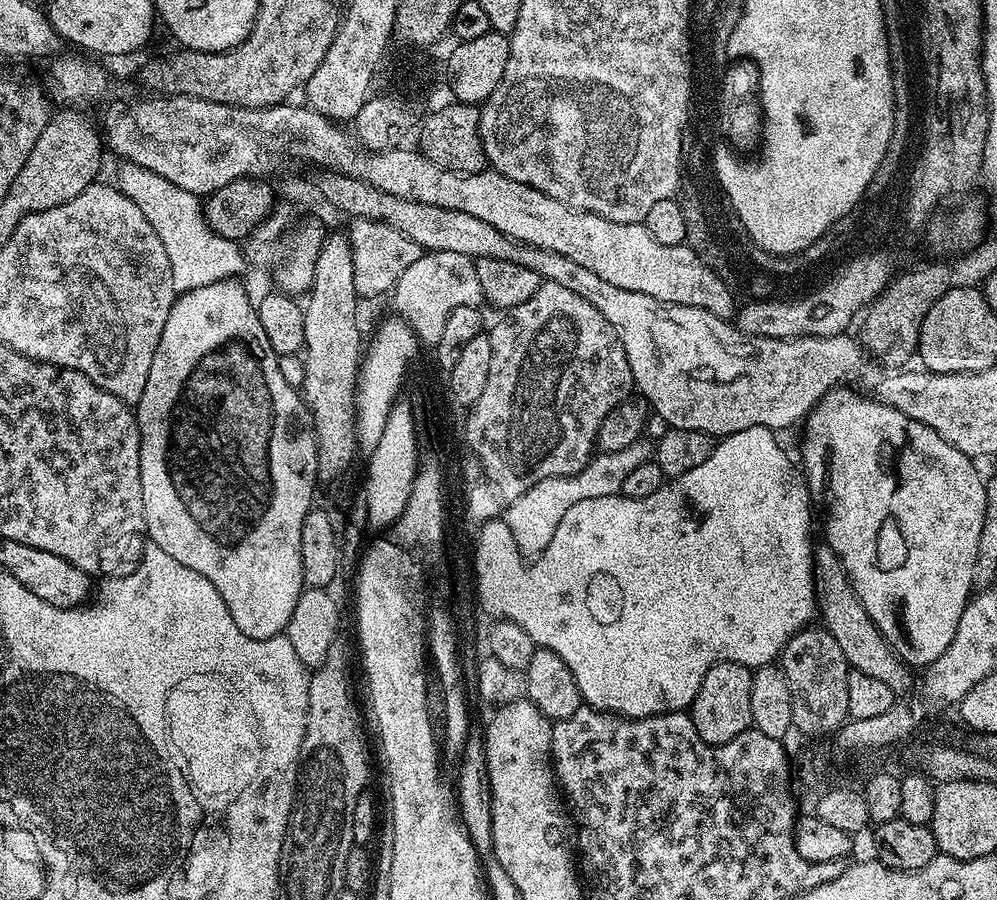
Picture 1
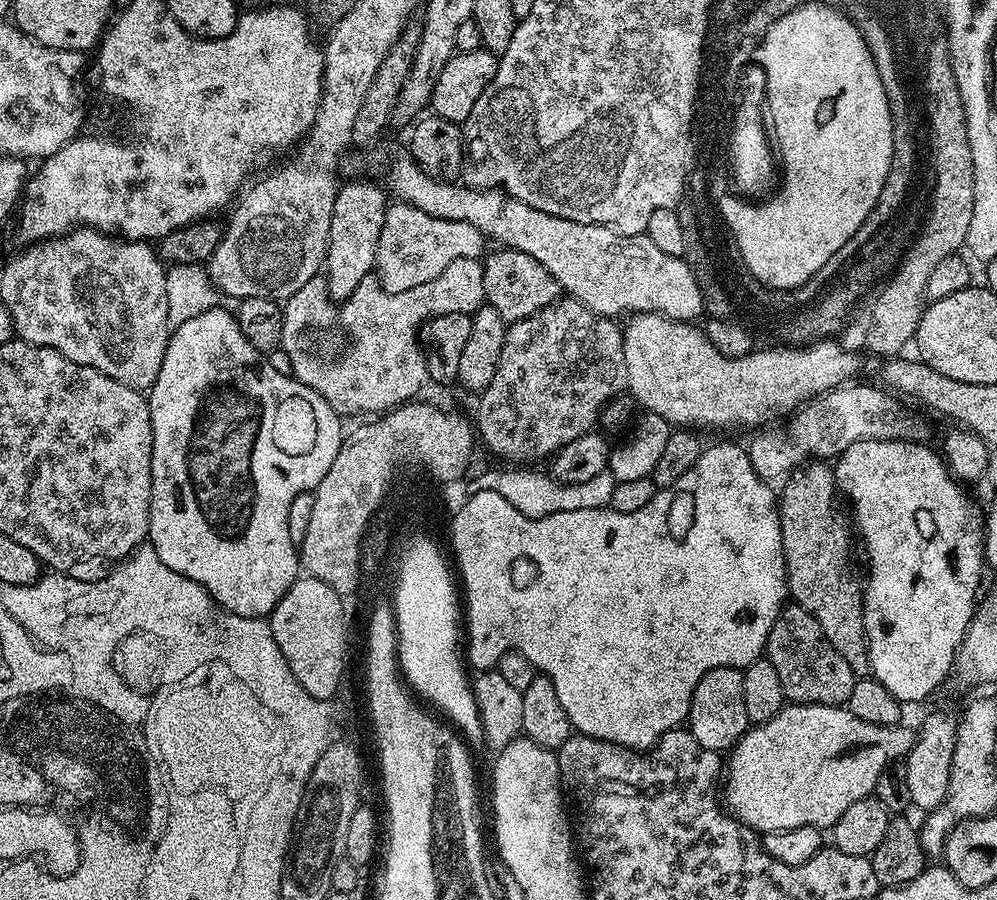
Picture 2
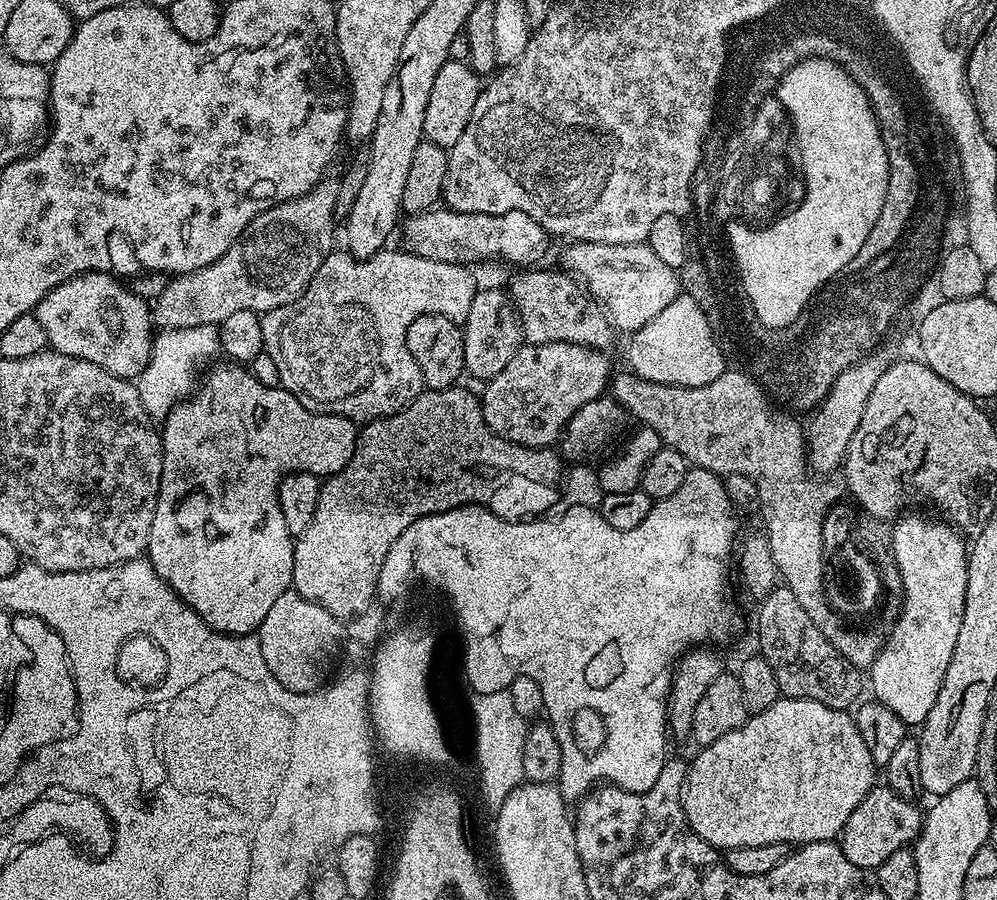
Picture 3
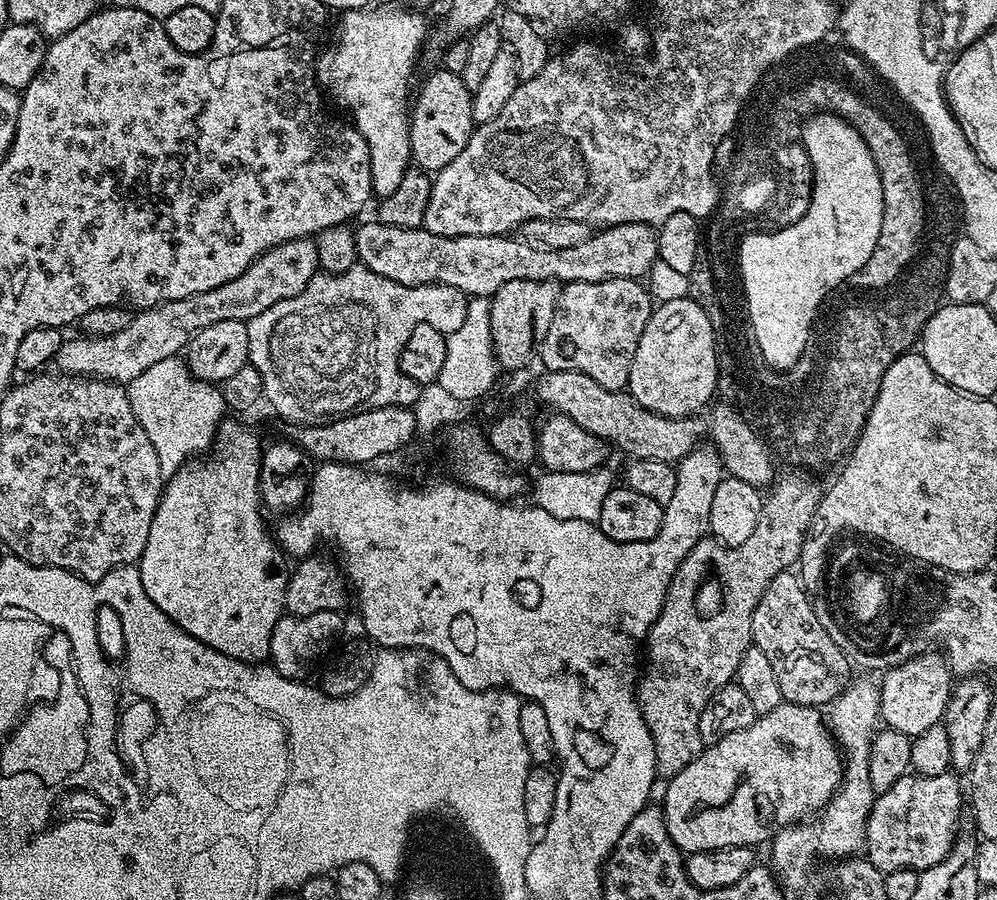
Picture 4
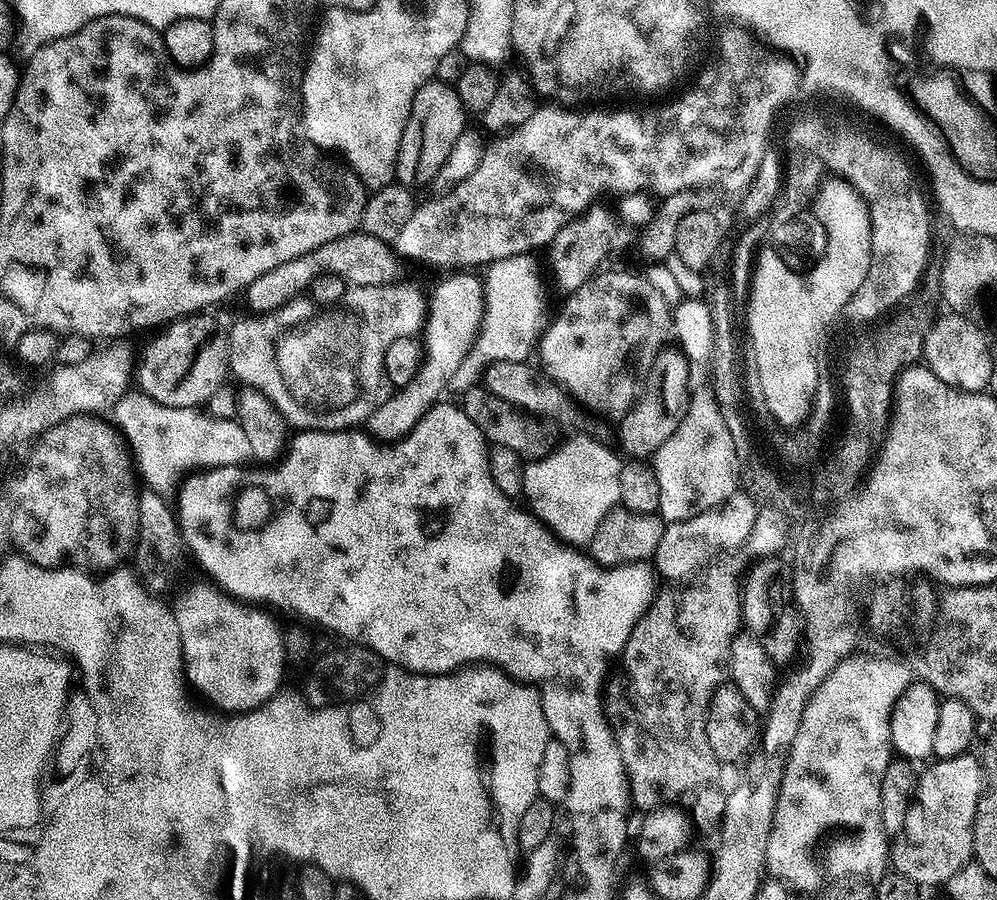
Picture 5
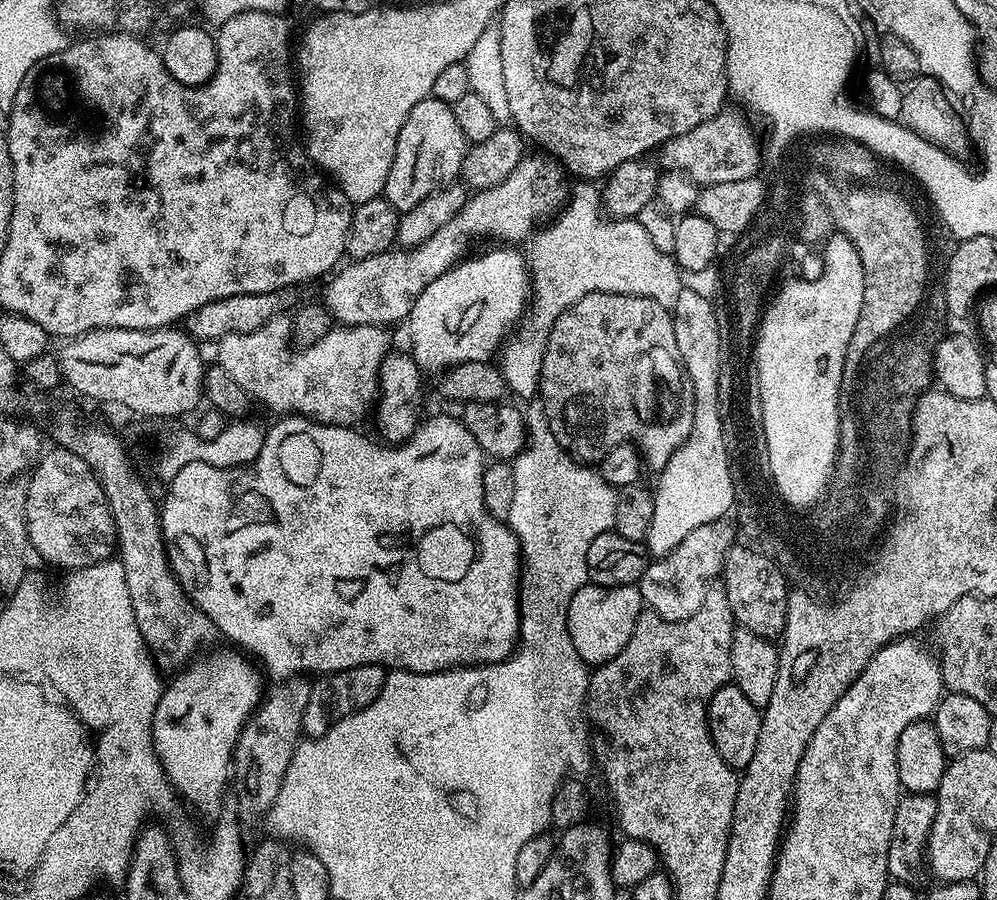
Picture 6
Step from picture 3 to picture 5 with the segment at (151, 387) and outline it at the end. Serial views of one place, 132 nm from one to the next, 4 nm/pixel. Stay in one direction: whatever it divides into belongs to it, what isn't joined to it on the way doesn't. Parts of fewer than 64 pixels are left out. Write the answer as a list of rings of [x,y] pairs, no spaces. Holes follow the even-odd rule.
[[[129,390],[112,407],[110,416],[134,457],[139,479],[143,483],[144,480],[148,483],[145,484],[147,491],[156,492],[159,496],[165,498],[171,497],[171,492],[173,495],[179,489],[185,477],[197,470],[244,466],[252,460],[250,441],[246,439],[246,430],[242,430],[240,423],[236,420],[214,418],[200,408],[162,406],[158,402],[154,402],[154,398],[150,398],[145,392]]]

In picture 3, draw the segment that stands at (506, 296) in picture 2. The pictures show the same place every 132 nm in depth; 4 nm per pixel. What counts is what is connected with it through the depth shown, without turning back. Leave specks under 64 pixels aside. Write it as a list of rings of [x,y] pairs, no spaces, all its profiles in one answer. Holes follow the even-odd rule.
[[[542,266],[531,270],[520,270],[512,280],[510,295],[516,305],[520,317],[522,336],[529,344],[549,344],[550,342],[570,342],[571,344],[587,344],[589,348],[601,350],[611,349],[614,329],[607,312],[588,295],[587,291],[567,271],[546,272]]]

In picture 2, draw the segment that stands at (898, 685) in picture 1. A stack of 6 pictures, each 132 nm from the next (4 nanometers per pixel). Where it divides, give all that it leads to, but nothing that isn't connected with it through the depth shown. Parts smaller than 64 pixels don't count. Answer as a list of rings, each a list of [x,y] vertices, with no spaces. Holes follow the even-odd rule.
[[[808,462],[796,468],[783,481],[784,489],[778,492],[780,510],[780,537],[784,551],[784,565],[788,575],[788,595],[802,610],[806,610],[822,626],[822,634],[850,662],[850,670],[857,674],[869,671],[868,666],[868,635],[864,629],[864,593],[860,591],[853,575],[844,565],[844,535],[849,532],[845,525],[836,521],[832,513],[832,495],[837,495],[838,485],[833,469],[824,462]]]

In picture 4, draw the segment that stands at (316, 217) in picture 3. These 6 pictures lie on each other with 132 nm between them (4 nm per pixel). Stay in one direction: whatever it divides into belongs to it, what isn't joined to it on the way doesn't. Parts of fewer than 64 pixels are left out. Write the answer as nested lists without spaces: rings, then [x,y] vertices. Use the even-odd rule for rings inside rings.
[[[304,237],[280,244],[260,255],[238,278],[231,279],[230,282],[223,283],[214,290],[190,295],[189,298],[167,300],[165,304],[156,304],[152,308],[137,311],[136,317],[125,328],[120,328],[117,332],[110,333],[109,336],[102,336],[98,340],[65,339],[64,345],[60,347],[56,355],[55,367],[60,367],[57,369],[69,376],[94,376],[97,380],[106,380],[126,386],[131,380],[138,378],[138,374],[150,370],[154,362],[162,362],[172,356],[177,357],[187,347],[189,341],[206,327],[224,321],[247,323],[258,314],[262,314],[263,310],[274,306],[274,303],[296,297],[317,275],[318,269],[317,248],[313,239]]]

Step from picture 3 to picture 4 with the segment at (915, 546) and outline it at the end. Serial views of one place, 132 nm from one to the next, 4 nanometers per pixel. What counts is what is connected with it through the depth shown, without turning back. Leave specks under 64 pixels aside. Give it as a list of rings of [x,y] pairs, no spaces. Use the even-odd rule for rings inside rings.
[[[923,656],[902,662],[883,673],[880,685],[880,718],[887,727],[913,737],[941,723],[952,697],[954,677],[947,660]]]

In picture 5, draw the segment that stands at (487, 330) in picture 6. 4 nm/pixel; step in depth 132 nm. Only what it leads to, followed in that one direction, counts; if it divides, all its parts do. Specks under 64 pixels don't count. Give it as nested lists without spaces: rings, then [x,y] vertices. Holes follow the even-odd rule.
[[[454,274],[433,290],[428,300],[428,315],[422,329],[424,363],[410,383],[397,387],[382,406],[366,421],[367,431],[377,442],[395,442],[409,436],[418,422],[441,399],[452,381],[452,374],[467,355],[483,313],[484,286],[478,275],[464,278]]]

